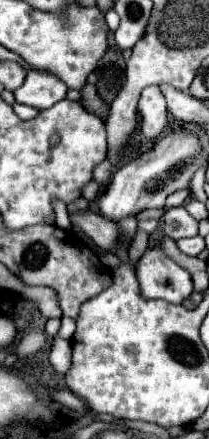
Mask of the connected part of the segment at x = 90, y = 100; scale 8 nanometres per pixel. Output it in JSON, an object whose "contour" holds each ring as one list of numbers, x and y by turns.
{"contour":[[86,84,86,88,82,90,82,102,86,104,86,110,100,116,100,118,106,118,108,116,108,106,100,100,100,96,96,94,96,88,92,84]]}

